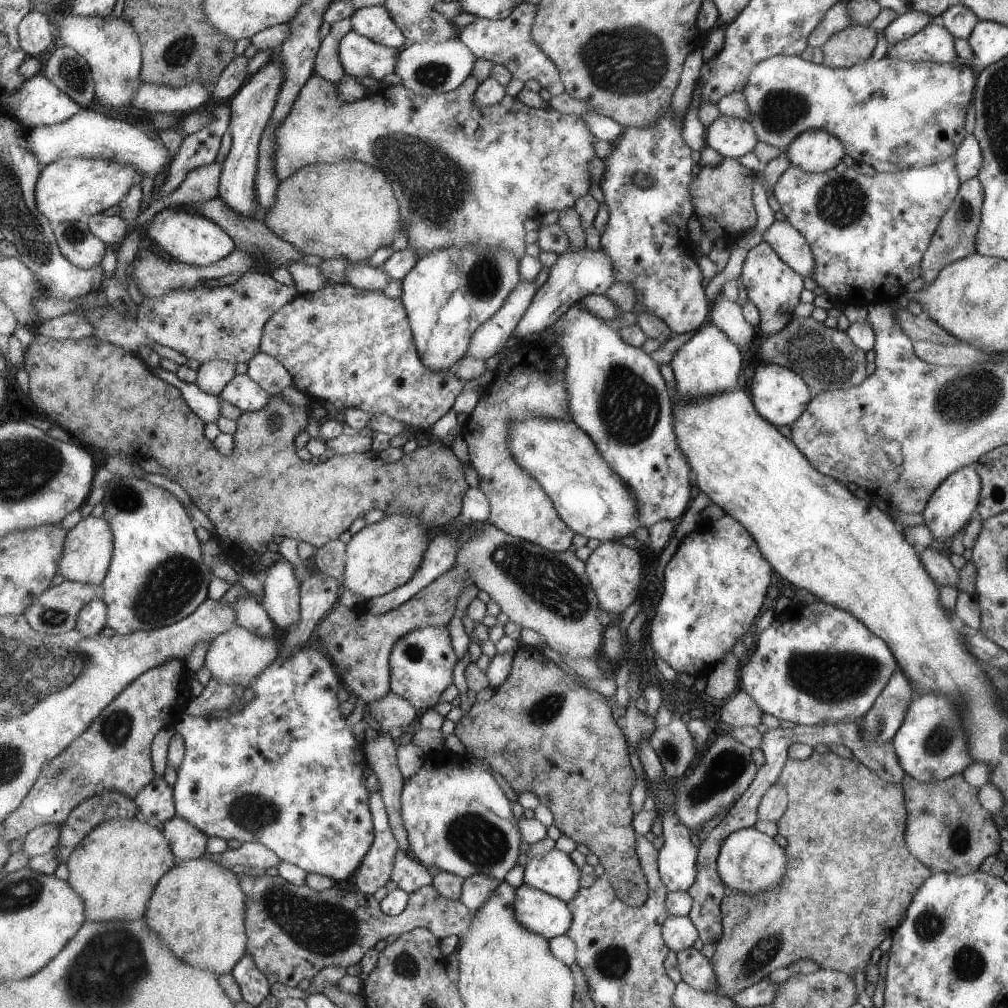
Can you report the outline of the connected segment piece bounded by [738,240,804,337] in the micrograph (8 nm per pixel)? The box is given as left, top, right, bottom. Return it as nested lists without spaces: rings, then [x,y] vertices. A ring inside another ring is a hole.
[[[761,241],[747,251],[738,276],[749,299],[760,312],[759,330],[765,336],[779,332],[794,317],[794,308],[799,304],[799,292],[804,288],[802,276],[779,258],[772,246]]]

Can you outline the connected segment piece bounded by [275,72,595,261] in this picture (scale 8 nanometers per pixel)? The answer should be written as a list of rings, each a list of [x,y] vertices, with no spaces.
[[[311,73],[308,80],[299,89],[296,100],[293,101],[289,112],[276,128],[276,150],[275,150],[275,174],[279,180],[283,180],[295,173],[302,166],[323,163],[331,164],[341,160],[359,161],[365,165],[372,166],[384,172],[387,180],[391,183],[392,189],[399,204],[400,228],[406,234],[407,245],[414,247],[416,260],[426,254],[432,253],[433,249],[445,247],[495,247],[509,251],[515,256],[523,255],[523,222],[527,218],[537,216],[537,208],[533,206],[545,206],[545,212],[568,209],[574,206],[577,198],[585,196],[589,190],[589,173],[587,163],[595,154],[593,152],[593,138],[591,131],[584,125],[584,120],[580,116],[564,115],[553,111],[551,108],[534,109],[523,105],[516,97],[505,95],[499,102],[491,106],[478,107],[474,105],[473,94],[478,87],[478,82],[471,75],[457,86],[446,93],[432,94],[429,96],[416,95],[403,85],[387,85],[377,87],[365,96],[356,101],[343,102],[338,99],[338,92],[332,82]]]

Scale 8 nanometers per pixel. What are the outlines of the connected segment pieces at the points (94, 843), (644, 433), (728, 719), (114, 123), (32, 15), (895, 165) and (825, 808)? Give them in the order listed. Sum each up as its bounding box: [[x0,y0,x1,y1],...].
[[66,819,173,922],[551,304,691,528],[719,689,762,728],[26,108,171,183],[18,10,56,57],[741,55,976,173],[710,751,933,999]]

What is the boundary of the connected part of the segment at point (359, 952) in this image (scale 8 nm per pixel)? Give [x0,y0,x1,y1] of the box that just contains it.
[237,873,474,988]

